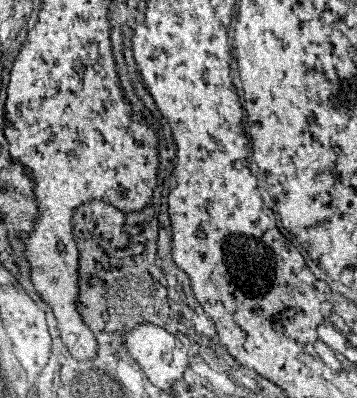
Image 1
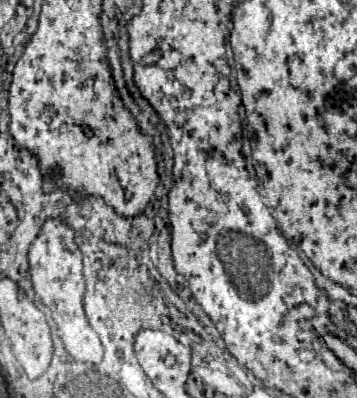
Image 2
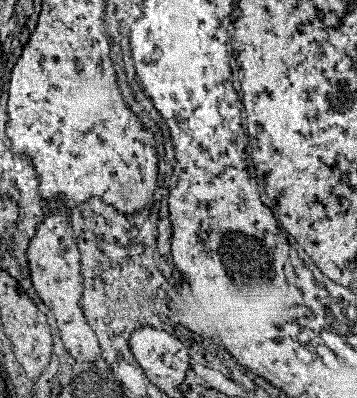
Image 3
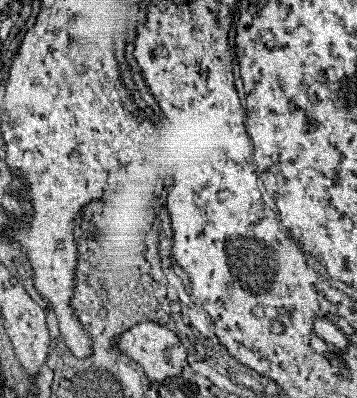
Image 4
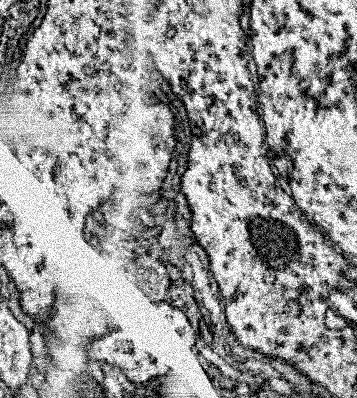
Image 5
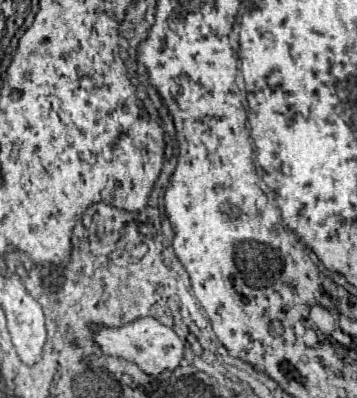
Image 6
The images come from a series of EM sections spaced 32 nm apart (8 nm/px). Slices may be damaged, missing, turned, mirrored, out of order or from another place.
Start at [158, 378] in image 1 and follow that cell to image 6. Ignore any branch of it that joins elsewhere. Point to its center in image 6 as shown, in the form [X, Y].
[155, 347]

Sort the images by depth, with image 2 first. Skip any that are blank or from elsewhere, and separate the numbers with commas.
2, 3, 1, 4, 5, 6

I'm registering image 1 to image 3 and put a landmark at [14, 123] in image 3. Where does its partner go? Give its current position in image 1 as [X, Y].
[14, 123]

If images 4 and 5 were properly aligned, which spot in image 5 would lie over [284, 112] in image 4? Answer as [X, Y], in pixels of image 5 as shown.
[295, 97]

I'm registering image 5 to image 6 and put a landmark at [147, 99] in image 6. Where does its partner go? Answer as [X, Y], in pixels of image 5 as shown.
[156, 83]

